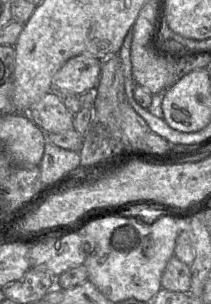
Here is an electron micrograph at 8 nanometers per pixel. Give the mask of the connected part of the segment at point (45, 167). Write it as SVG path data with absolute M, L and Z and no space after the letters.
M41 127L40 129L45 136L45 150L39 167L42 184L46 184L57 180L66 172L80 167L80 154L58 147L51 141L48 133Z

